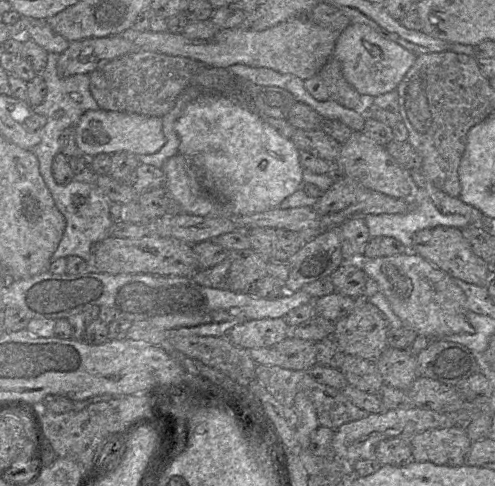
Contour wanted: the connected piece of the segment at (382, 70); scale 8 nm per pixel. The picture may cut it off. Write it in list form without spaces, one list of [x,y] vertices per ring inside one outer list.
[[[351,23],[340,33],[333,57],[341,63],[342,73],[347,82],[367,102],[380,95],[396,91],[417,59],[415,53],[362,23]]]

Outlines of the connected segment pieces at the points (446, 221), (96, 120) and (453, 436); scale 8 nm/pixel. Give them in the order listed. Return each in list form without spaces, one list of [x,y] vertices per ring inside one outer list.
[[[414,187],[412,210],[404,214],[369,214],[364,217],[371,238],[389,236],[400,241],[407,250],[412,249],[414,235],[436,226],[463,229],[469,221],[458,214],[444,214],[422,188]]]
[[[99,110],[86,111],[76,125],[76,144],[84,156],[99,153],[113,154],[126,151],[132,154],[153,154],[165,144],[160,117],[145,116],[136,113]]]
[[[465,426],[428,429],[409,441],[413,461],[451,467],[465,464],[474,443],[468,437]]]

